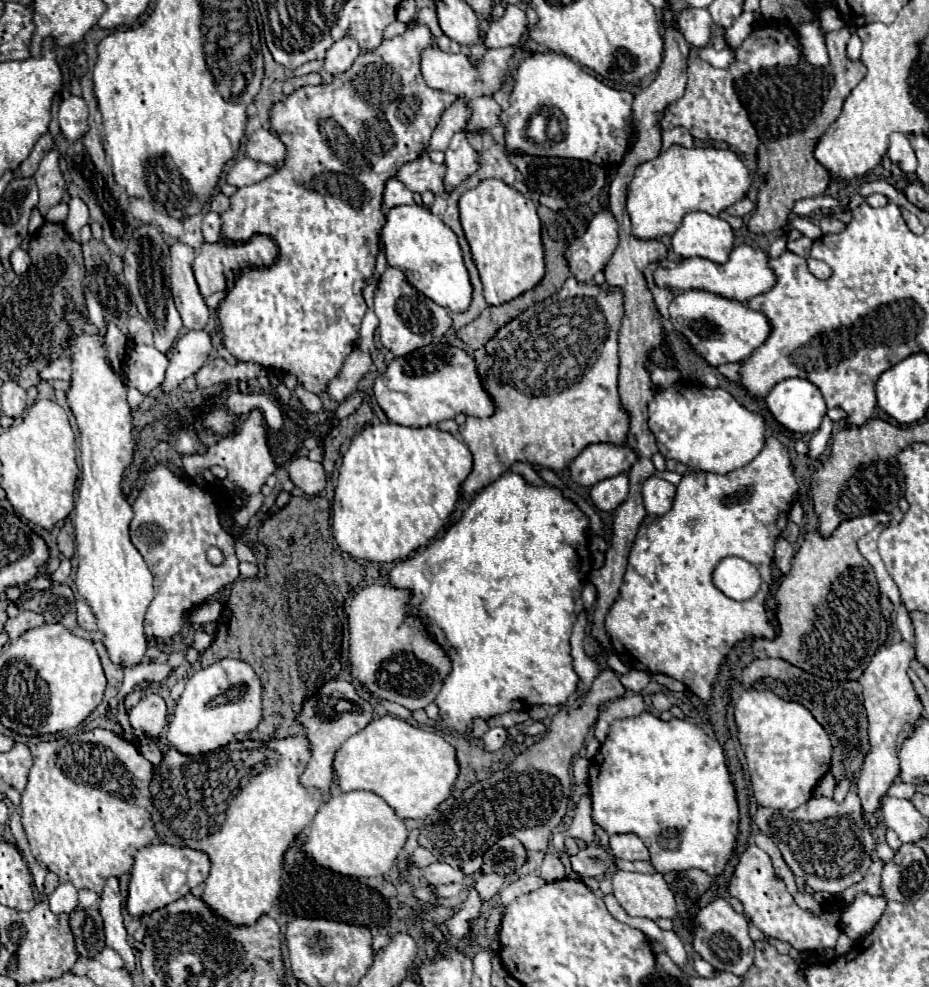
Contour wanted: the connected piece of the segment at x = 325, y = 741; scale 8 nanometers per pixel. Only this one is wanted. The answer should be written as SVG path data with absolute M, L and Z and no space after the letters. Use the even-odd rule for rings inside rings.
M330 680L326 682L324 686L320 686L310 698L304 700L300 712L296 714L296 720L304 726L304 736L308 738L310 742L310 760L300 776L300 784L304 788L316 788L320 794L328 796L328 788L332 786L332 760L334 760L334 754L336 750L356 732L360 732L370 720L372 720L372 706L362 700L356 692L356 688L350 684L350 682L344 682L344 680ZM340 702L350 702L350 708L340 712L338 710L338 704Z

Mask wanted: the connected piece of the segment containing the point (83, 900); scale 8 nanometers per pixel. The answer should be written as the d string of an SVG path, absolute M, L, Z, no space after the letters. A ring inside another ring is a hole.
M87 889L79 890L78 894L78 908L86 909L99 899L99 896L94 891Z

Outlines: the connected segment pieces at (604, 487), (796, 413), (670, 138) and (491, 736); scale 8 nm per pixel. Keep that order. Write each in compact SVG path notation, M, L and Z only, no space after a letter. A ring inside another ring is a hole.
M618 474L612 478L600 480L590 490L590 498L592 498L594 506L604 512L612 512L618 504L622 504L626 494L628 494L628 476L626 474Z
M788 378L778 382L766 396L772 416L792 432L814 432L826 414L820 390L804 378Z
M672 128L672 130L662 132L662 150L668 150L674 144L684 146L684 148L692 148L694 146L694 138L684 128Z
M490 728L484 736L484 750L486 752L496 752L498 748L502 748L506 744L506 728Z

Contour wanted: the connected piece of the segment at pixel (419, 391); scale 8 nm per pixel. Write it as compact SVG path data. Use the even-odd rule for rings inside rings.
M428 344L408 356L392 360L386 372L376 378L374 396L390 422L408 428L436 426L460 412L476 418L486 418L494 412L480 384L474 360L450 344Z

